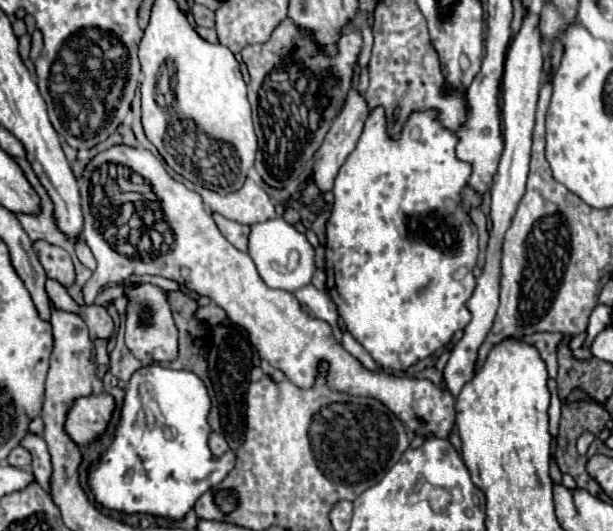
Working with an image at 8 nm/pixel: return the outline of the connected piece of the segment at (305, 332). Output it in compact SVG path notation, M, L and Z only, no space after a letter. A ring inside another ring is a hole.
M110 147L98 153L90 163L88 171L79 179L78 186L81 195L81 208L84 218L83 237L90 248L98 267L90 281L84 287L84 299L88 305L94 303L98 291L108 283L122 283L130 275L162 275L166 279L174 279L180 285L190 287L190 291L198 295L206 295L212 299L220 309L226 311L230 323L242 327L248 333L250 343L256 347L260 359L266 359L274 369L280 369L294 385L308 389L320 375L320 363L328 363L326 367L326 383L332 391L342 391L348 395L358 397L374 397L382 405L390 407L398 419L406 425L406 429L414 431L418 437L440 437L448 439L450 431L454 429L454 397L448 389L436 387L428 379L416 377L396 377L386 371L368 371L356 357L352 357L332 335L332 327L312 317L308 311L302 309L300 301L290 291L270 289L258 275L254 261L248 253L238 251L226 237L218 231L212 215L204 209L202 197L182 183L174 181L160 159L156 159L150 151L140 147ZM102 163L122 163L130 167L130 171L142 175L153 192L158 197L165 221L170 223L174 231L174 251L159 254L154 259L145 261L140 258L129 258L120 255L112 247L100 229L95 226L94 215L91 213L90 189L91 180L89 173L98 169Z

